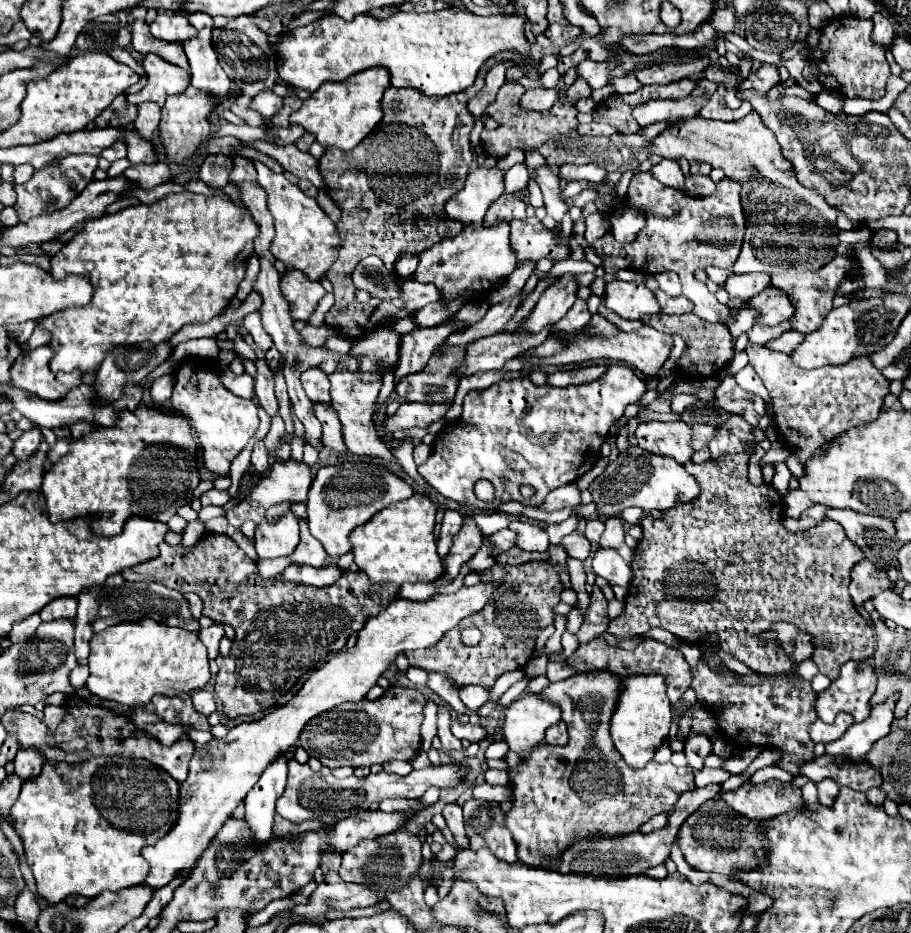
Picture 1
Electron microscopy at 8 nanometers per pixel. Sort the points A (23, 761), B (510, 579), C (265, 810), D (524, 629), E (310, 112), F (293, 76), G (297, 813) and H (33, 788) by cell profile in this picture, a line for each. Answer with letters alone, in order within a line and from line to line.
A
B D
C
E
F
G
H

